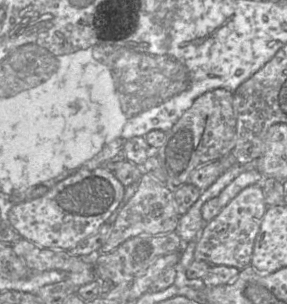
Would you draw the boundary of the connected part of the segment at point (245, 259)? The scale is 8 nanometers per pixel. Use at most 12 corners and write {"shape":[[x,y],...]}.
{"shape":[[244,188],[205,225],[194,260],[251,265],[268,205]]}

